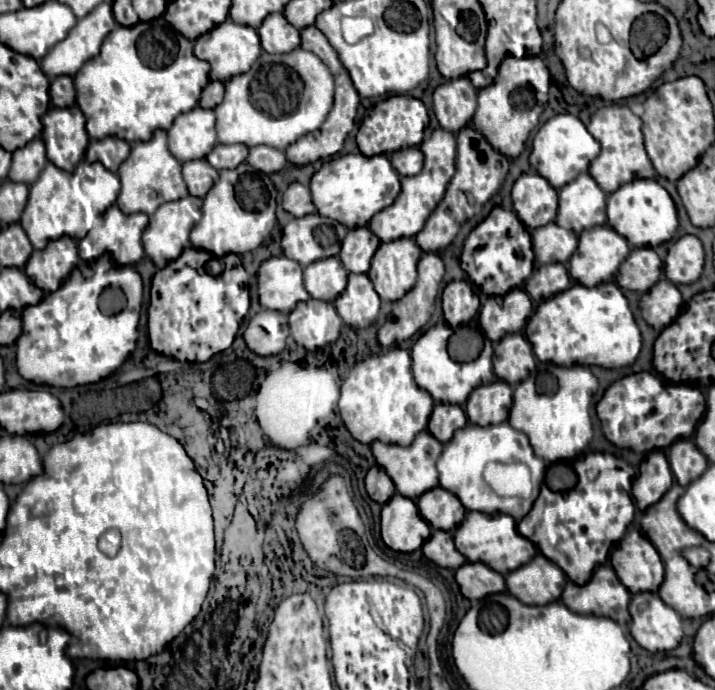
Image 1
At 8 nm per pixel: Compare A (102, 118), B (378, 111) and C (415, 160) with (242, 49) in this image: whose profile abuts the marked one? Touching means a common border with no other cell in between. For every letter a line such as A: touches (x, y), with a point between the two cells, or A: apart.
A: touches (201, 59)
B: apart
C: apart

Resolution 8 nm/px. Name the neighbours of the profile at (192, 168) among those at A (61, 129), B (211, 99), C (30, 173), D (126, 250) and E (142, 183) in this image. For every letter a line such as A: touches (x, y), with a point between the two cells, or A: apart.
A: apart
B: apart
C: apart
D: apart
E: touches (183, 179)

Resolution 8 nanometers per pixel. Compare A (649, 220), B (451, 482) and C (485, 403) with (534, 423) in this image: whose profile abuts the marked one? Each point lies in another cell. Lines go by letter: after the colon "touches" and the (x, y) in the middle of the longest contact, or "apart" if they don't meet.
A: apart
B: touches (528, 440)
C: touches (511, 404)

